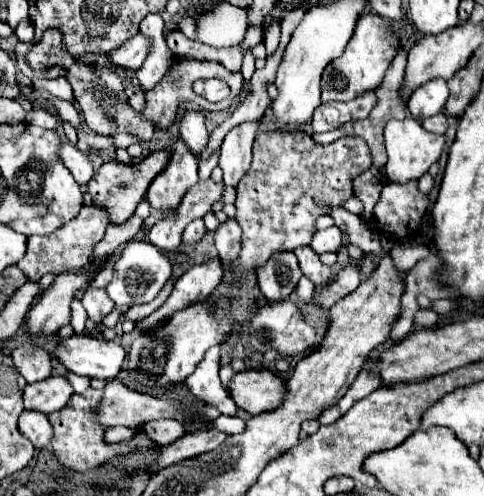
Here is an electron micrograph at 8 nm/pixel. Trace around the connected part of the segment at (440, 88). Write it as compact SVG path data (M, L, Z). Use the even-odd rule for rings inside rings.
M435 78L435 80L429 80L425 84L421 84L409 98L407 102L407 108L411 110L413 118L417 120L423 120L427 116L433 116L433 114L439 114L445 106L449 98L449 86L447 86L447 80L441 80L441 78Z

